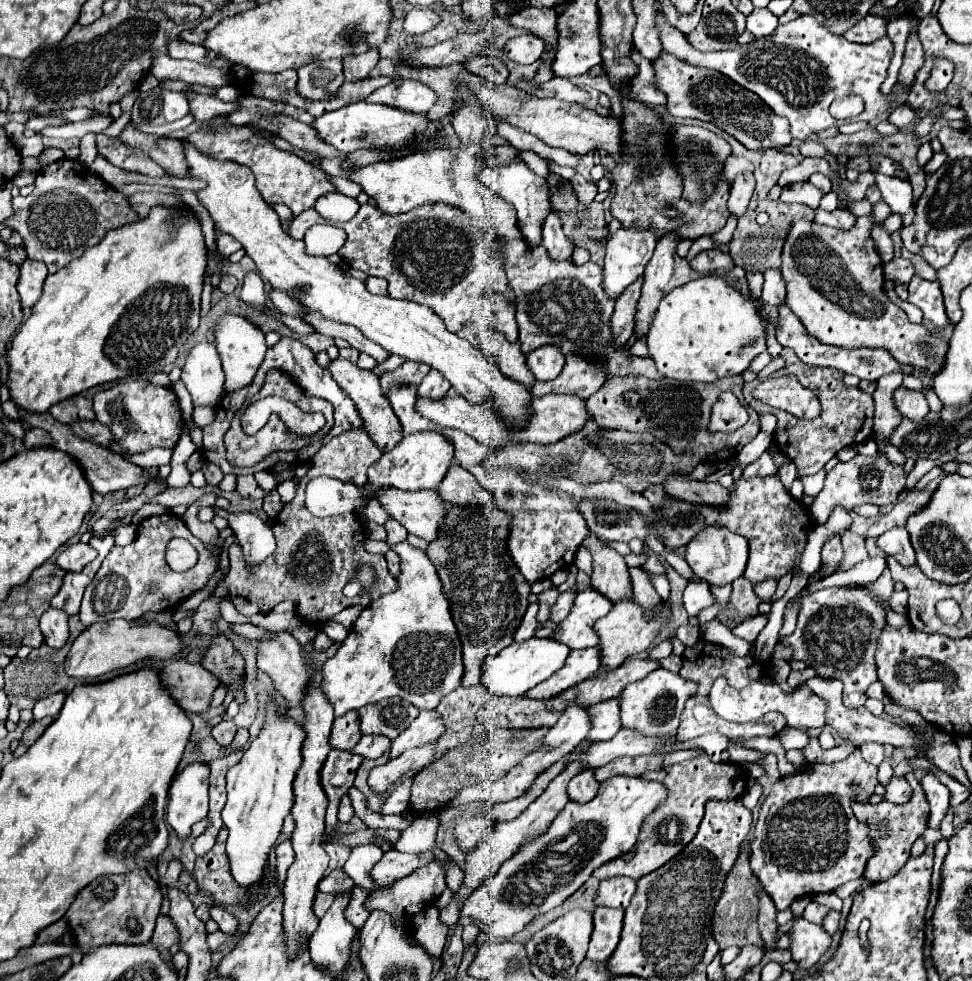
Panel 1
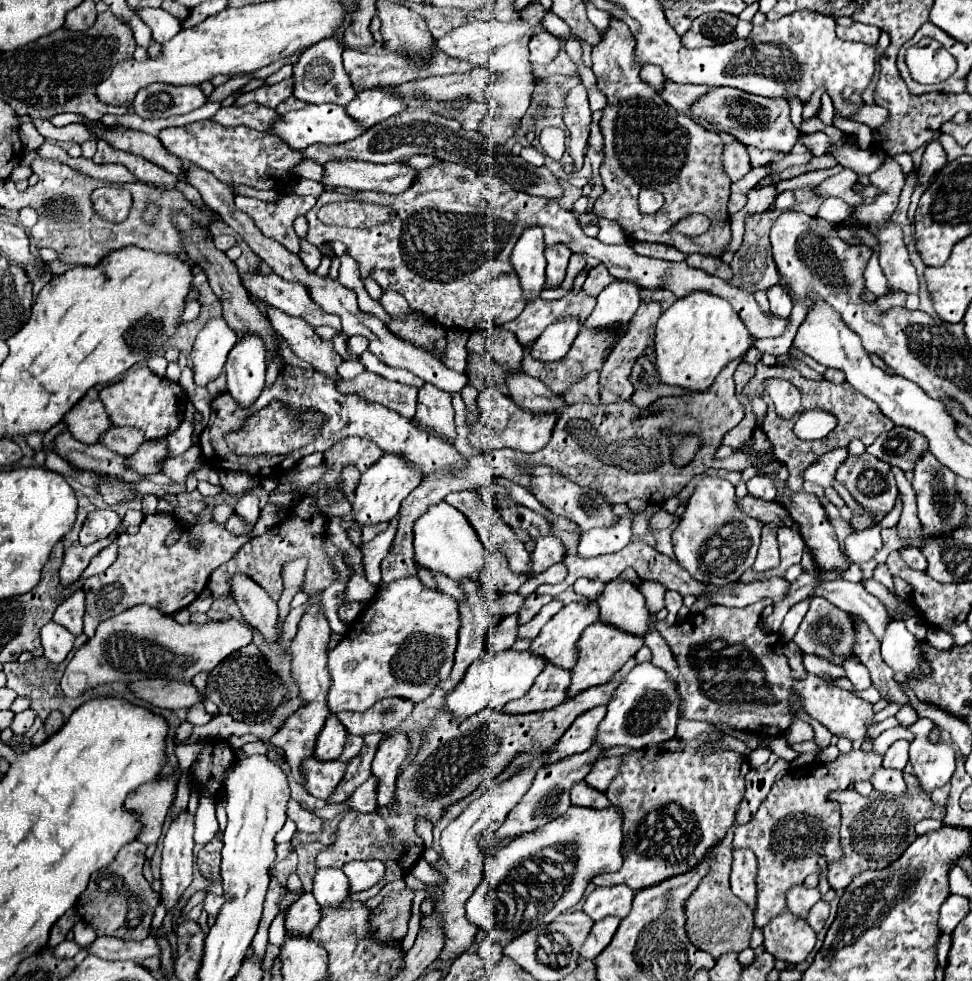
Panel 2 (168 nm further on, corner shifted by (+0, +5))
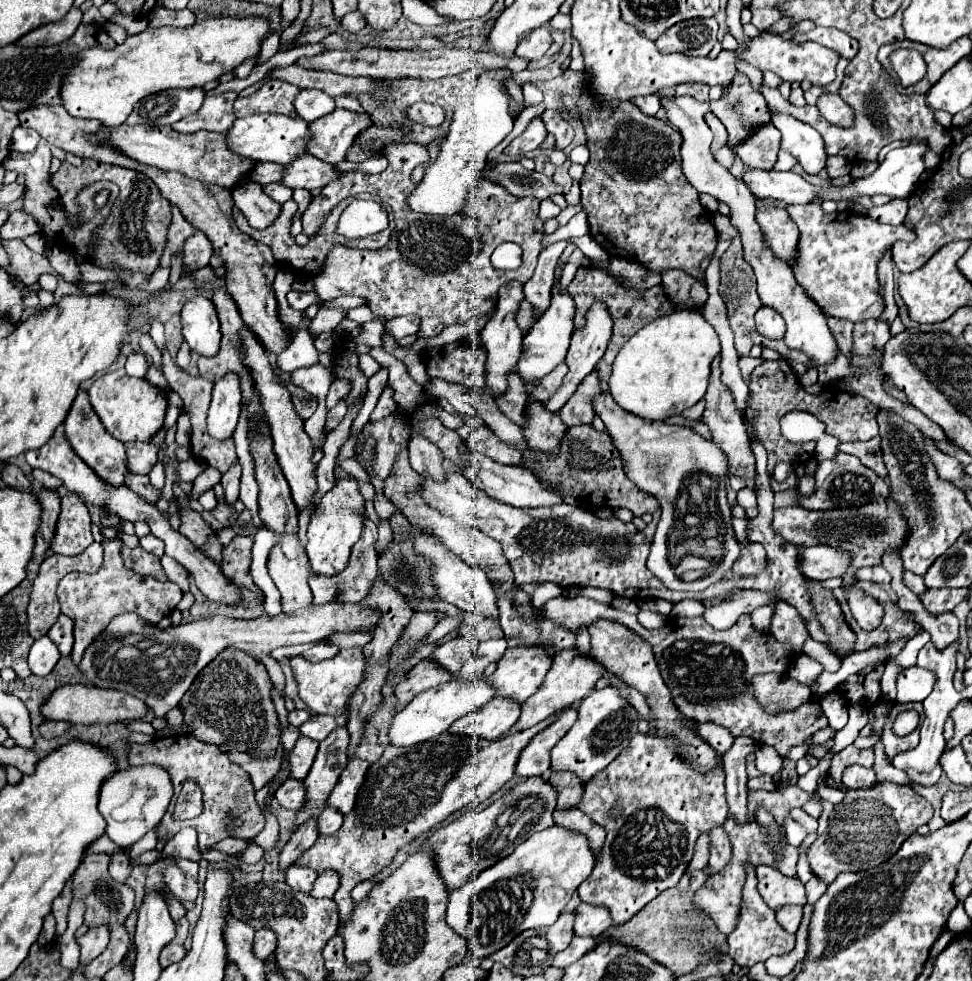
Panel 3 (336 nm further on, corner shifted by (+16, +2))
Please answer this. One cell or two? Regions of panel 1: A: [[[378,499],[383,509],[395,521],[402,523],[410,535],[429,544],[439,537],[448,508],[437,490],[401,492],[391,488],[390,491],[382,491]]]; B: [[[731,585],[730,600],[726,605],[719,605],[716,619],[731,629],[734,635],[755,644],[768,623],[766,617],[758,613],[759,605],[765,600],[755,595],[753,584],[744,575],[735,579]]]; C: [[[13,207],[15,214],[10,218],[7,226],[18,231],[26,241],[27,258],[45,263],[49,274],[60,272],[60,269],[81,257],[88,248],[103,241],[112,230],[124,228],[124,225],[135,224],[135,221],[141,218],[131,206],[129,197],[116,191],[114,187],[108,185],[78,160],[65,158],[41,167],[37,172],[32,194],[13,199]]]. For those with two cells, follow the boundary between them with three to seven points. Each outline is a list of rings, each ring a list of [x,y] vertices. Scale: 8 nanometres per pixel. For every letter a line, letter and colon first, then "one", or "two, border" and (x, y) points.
A: one
B: two, border (758, 615), (743, 620), (731, 630)
C: one

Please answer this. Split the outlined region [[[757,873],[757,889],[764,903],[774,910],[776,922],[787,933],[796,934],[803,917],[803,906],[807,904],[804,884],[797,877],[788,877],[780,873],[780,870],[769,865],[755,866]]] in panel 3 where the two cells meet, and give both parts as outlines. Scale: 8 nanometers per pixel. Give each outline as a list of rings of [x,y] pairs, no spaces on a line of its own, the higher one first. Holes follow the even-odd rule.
[[[769,865],[755,866],[757,889],[764,903],[776,910],[782,906],[807,904],[804,884],[797,877],[788,877]]]
[[[782,906],[774,910],[776,922],[787,933],[796,934],[803,917],[803,906]]]

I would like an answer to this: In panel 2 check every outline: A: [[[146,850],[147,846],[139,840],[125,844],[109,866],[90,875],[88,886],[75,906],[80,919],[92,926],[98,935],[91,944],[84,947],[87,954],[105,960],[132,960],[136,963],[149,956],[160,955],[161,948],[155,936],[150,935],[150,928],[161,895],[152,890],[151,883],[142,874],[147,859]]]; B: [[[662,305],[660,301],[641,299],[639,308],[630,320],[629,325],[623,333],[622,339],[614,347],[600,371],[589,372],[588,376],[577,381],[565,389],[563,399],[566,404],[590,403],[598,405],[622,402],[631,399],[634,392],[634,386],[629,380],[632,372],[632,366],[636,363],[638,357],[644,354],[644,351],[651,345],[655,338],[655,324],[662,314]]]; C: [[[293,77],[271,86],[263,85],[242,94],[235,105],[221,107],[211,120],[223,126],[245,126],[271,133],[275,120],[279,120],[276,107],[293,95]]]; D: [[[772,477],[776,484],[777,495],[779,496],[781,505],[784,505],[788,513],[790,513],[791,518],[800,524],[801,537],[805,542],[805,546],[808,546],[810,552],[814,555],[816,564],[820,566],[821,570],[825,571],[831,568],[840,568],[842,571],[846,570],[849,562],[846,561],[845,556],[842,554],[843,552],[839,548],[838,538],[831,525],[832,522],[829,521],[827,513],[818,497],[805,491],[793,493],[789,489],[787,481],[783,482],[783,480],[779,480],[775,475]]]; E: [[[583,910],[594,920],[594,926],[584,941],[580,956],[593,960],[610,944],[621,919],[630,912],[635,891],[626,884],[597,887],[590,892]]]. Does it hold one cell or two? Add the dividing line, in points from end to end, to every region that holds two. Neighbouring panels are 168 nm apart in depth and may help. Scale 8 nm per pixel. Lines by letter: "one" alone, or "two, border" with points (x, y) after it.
A: two, border (98, 936), (111, 935), (130, 940), (141, 940), (148, 935), (150, 936)
B: two, border (599, 371), (599, 400), (601, 402)
C: two, border (234, 105), (239, 106), (248, 102), (256, 102), (263, 103), (274, 109)
D: one
E: two, border (620, 919), (615, 915), (606, 915), (594, 923)

